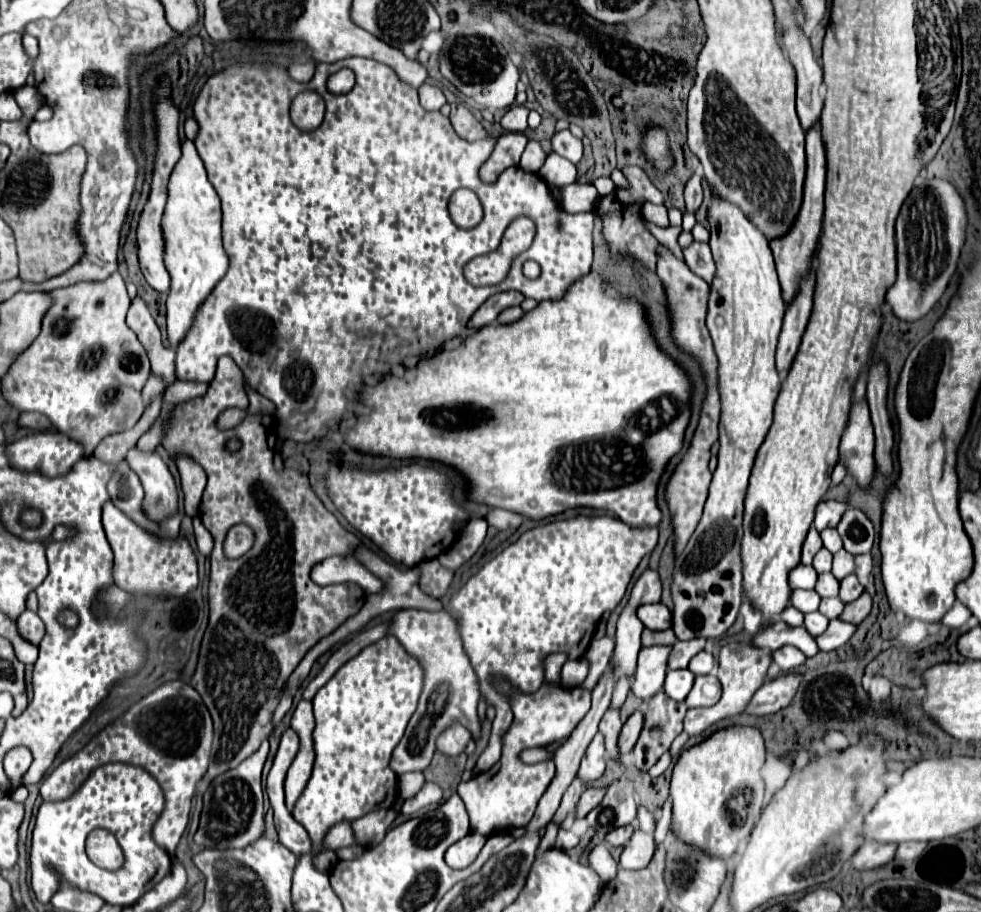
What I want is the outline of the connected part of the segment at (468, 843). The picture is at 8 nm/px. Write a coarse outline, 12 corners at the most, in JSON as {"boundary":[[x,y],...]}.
{"boundary":[[471,831],[445,853],[447,865],[465,869],[477,859],[485,835]]}

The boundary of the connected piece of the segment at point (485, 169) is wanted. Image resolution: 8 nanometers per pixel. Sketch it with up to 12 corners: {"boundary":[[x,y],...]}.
{"boundary":[[502,134],[479,170],[493,183],[505,169],[518,165],[528,138]]}

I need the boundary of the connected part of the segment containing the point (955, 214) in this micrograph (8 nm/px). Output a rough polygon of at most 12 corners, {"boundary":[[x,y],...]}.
{"boundary":[[917,181],[897,217],[901,321],[933,309],[957,269],[965,207]]}

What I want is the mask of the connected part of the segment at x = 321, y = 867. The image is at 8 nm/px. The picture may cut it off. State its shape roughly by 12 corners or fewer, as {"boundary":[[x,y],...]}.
{"boundary":[[321,851],[313,857],[313,867],[329,873],[337,857],[333,851]]}

